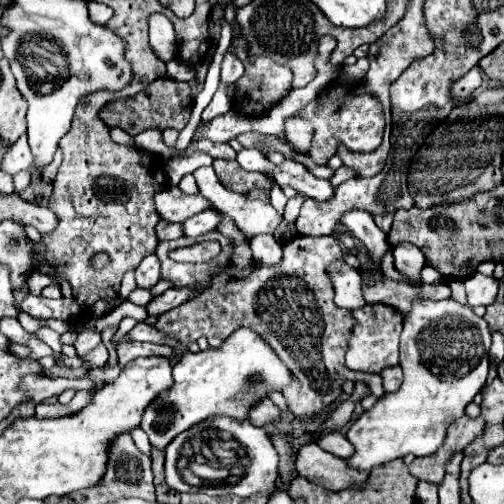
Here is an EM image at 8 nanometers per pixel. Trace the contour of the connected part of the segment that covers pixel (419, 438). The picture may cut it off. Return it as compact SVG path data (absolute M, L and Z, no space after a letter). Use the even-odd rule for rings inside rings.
M415 298L413 308L407 314L401 332L399 366L403 368L403 384L399 386L399 390L391 394L383 394L379 402L369 412L363 412L363 416L357 422L353 422L353 426L349 428L347 438L355 446L355 454L347 460L349 466L363 472L371 472L373 466L401 458L405 454L429 456L437 452L437 448L445 440L447 426L465 414L465 406L473 402L473 398L485 386L487 372L489 372L489 346L491 346L489 326L485 324L483 318L479 318L473 312L469 304L459 304L453 298L441 302ZM423 354L433 354L433 368L437 368L439 374L435 374L431 366L427 366L427 358Z

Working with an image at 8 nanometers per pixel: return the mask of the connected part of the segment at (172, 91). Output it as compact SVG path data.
M159 78L153 84L149 84L143 92L131 96L131 98L121 98L121 100L111 100L101 108L99 118L109 126L109 128L121 128L131 136L137 136L139 132L147 128L175 128L183 130L185 124L189 122L191 116L191 86L187 82L177 82L171 78Z

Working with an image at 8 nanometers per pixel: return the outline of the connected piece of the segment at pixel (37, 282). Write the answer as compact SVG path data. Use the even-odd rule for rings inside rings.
M33 270L31 276L29 276L29 290L33 294L41 294L41 290L45 286L51 286L51 284L53 284L53 278L47 276L47 274L43 274L43 272L39 272L39 270Z

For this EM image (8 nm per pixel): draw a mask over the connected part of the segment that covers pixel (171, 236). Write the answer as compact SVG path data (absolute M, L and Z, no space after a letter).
M161 220L157 224L157 236L159 236L159 240L175 240L175 238L183 236L183 228L181 228L181 224L169 224L167 220Z

